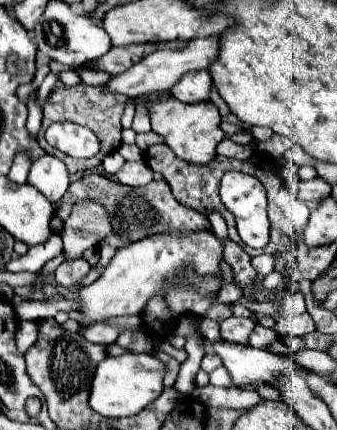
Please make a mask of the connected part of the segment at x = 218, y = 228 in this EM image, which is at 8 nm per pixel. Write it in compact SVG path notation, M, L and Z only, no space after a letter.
M212 211L212 213L208 213L208 219L210 219L212 227L214 227L214 233L216 233L216 237L218 237L220 241L224 241L224 239L228 237L228 231L226 231L226 221L224 221L224 217L222 217L218 211Z

